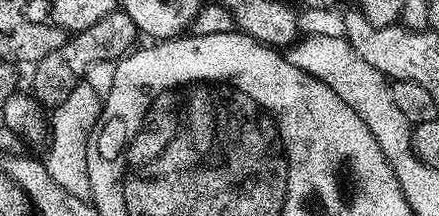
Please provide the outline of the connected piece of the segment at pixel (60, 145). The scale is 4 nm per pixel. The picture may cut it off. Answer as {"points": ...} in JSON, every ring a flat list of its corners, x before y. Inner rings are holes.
{"points":[[83,80,73,88,64,102,50,116,50,135,48,138,48,156,44,158,46,169,60,186,70,194,85,199,90,191,90,179,87,176,87,142,95,122,102,111,101,93]]}

